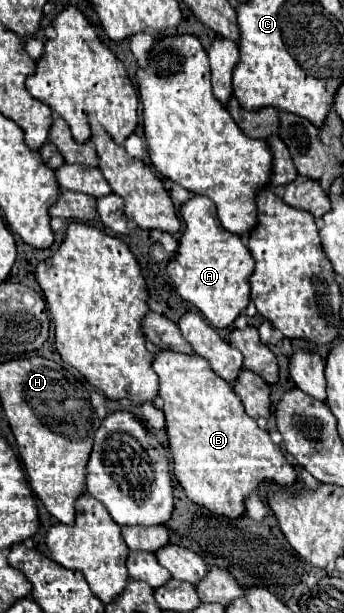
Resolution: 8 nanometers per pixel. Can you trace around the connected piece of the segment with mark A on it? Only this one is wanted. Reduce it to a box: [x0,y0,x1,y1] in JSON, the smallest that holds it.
[166,194,254,328]

